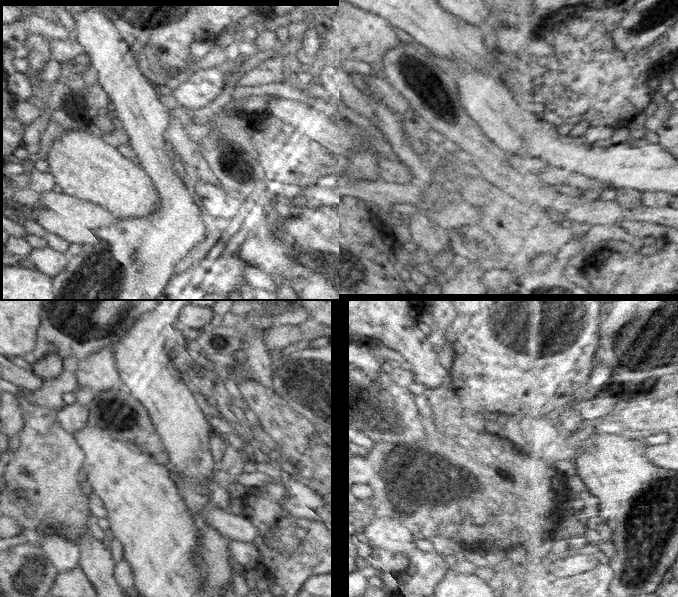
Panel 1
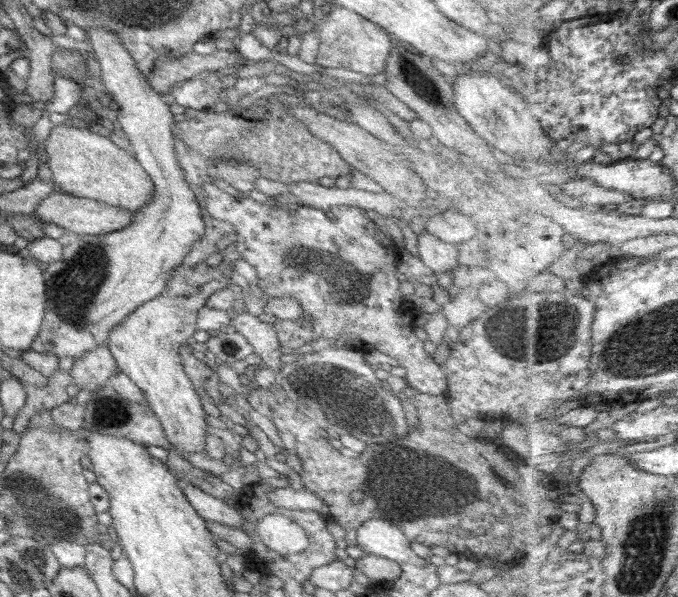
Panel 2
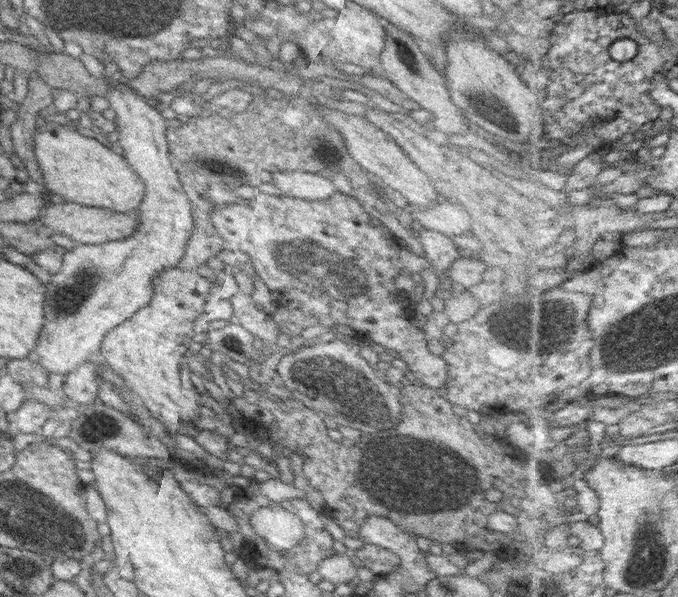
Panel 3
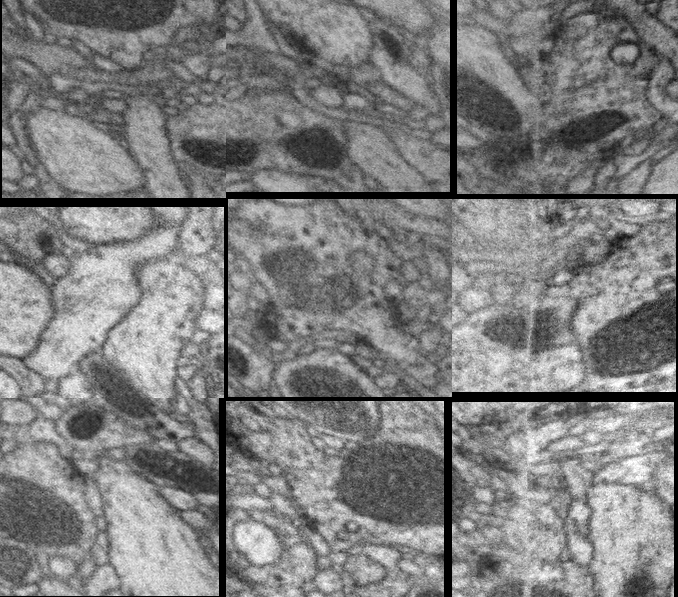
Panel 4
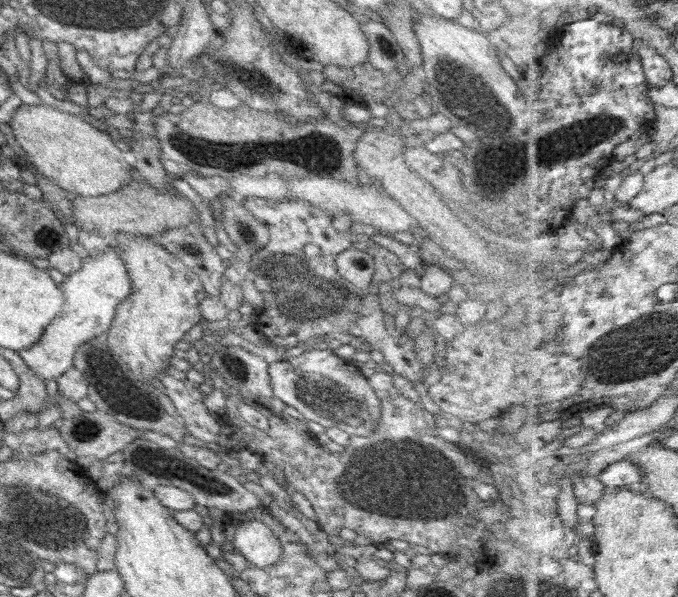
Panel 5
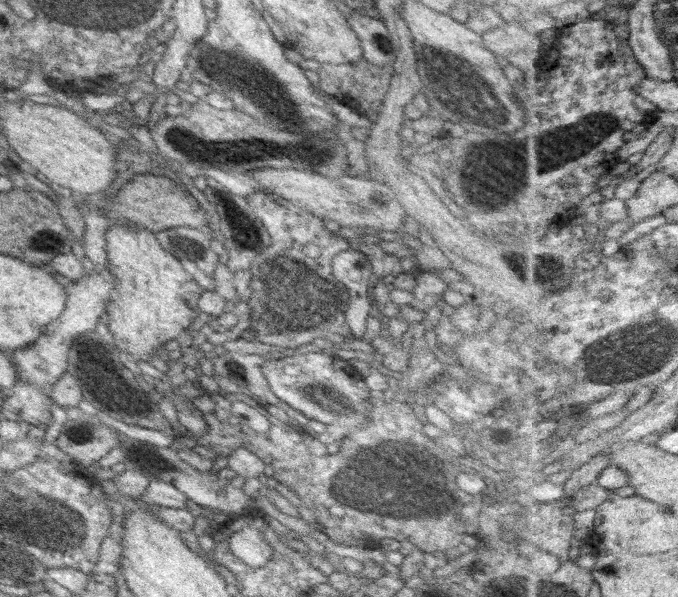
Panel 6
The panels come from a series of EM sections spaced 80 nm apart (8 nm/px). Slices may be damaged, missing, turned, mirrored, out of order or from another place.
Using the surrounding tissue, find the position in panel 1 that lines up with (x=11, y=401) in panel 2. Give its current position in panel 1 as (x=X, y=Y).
(x=9, y=409)

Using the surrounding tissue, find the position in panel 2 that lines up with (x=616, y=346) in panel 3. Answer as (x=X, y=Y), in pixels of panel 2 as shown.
(x=613, y=354)

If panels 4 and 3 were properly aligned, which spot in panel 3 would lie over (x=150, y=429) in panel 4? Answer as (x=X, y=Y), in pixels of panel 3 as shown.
(x=154, y=439)

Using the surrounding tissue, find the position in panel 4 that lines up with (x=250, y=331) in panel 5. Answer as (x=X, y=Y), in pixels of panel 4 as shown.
(x=252, y=329)

